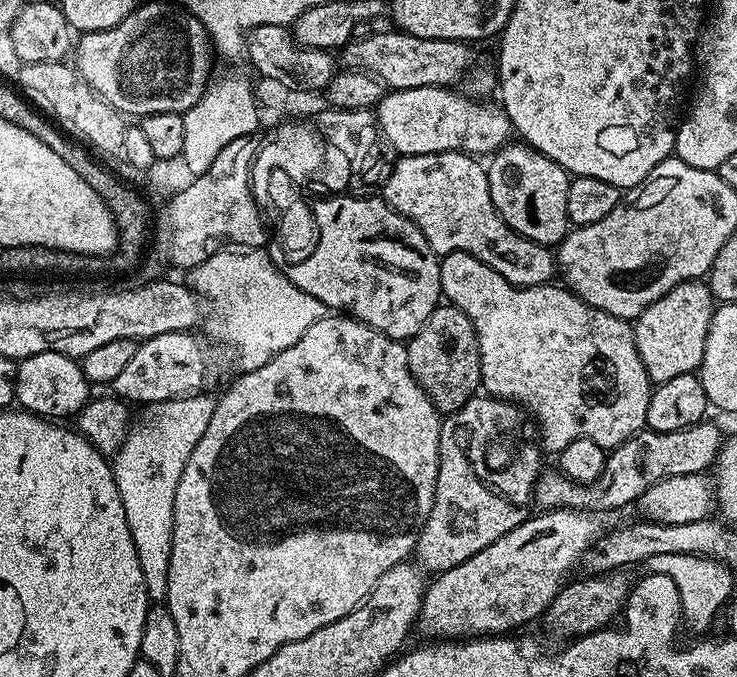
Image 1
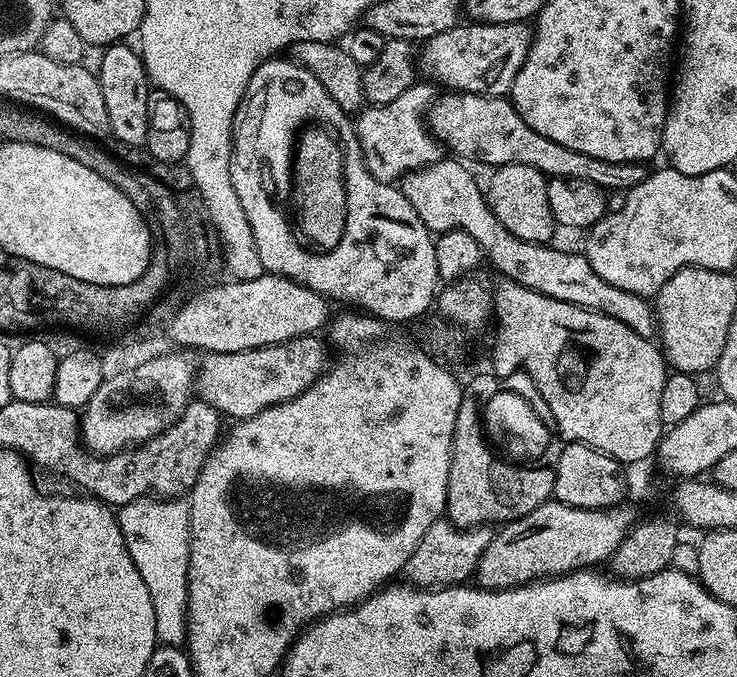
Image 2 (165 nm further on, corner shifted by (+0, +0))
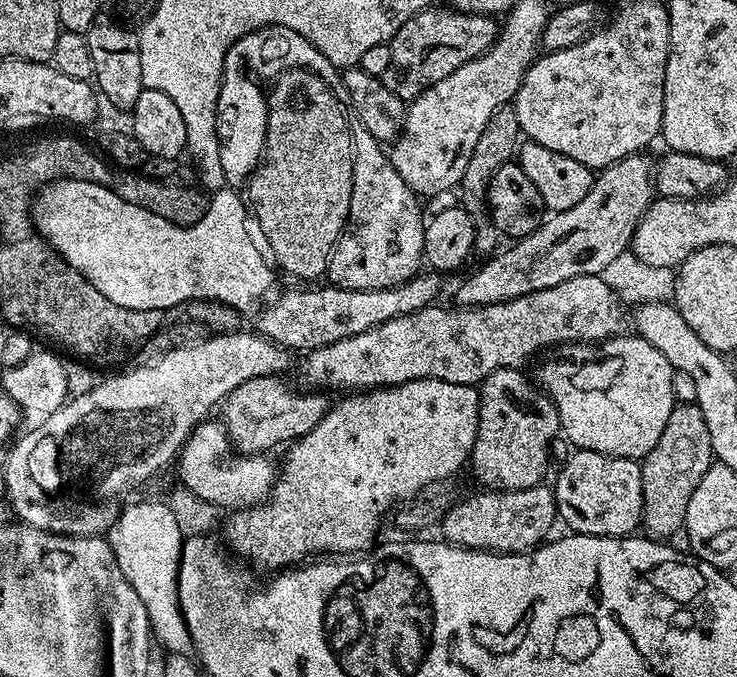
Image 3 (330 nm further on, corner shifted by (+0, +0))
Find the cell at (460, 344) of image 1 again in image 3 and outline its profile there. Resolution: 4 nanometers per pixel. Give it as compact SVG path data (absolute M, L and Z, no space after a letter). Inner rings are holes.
M501 106L494 110L494 114L490 114L490 122L486 122L486 127L478 137L474 154L470 154L470 162L466 162L466 174L462 174L458 185L458 200L470 214L476 227L476 237L472 247L477 257L480 255L480 258L487 258L501 247L501 234L488 216L488 187L490 178L494 178L494 174L502 170L502 166L513 163L517 159L521 143L522 133L518 126L518 114L515 107Z

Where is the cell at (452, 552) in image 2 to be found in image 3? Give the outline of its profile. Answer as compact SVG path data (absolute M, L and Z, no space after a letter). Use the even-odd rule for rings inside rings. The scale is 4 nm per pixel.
M547 483L533 488L480 490L477 496L449 507L439 521L439 535L447 543L479 552L531 552L549 539L548 531L558 524L556 493Z

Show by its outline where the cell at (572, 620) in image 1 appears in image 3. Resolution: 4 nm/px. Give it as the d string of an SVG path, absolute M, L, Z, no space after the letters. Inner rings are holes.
M677 403L670 410L670 419L662 438L642 458L642 496L644 498L643 531L647 539L666 542L674 530L684 527L686 506L690 506L690 497L698 490L702 474L714 462L710 446L710 429L706 426L706 417L695 404Z

